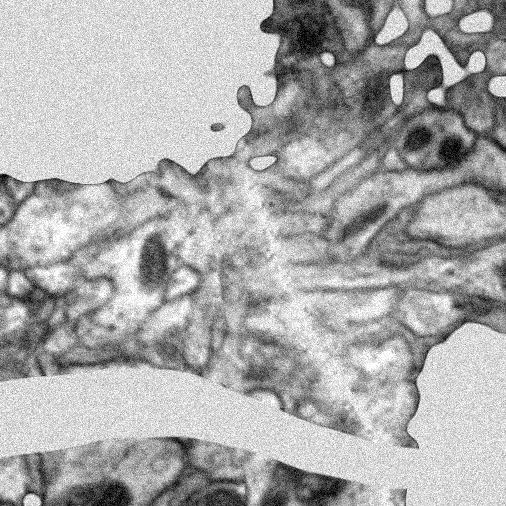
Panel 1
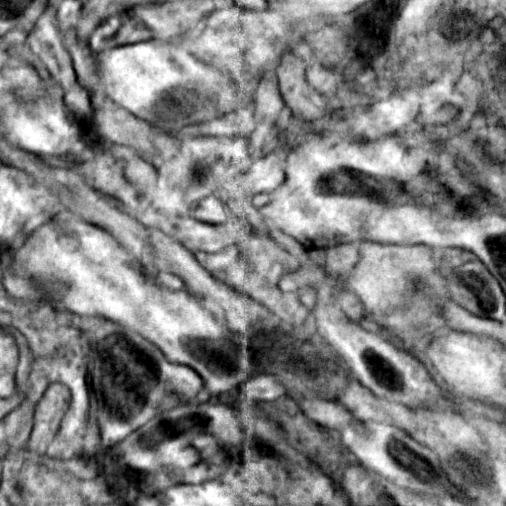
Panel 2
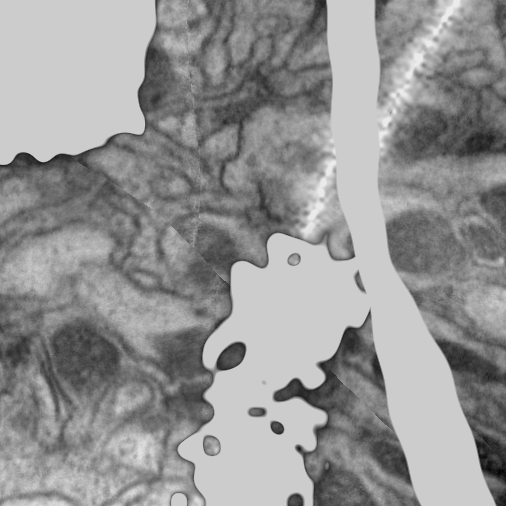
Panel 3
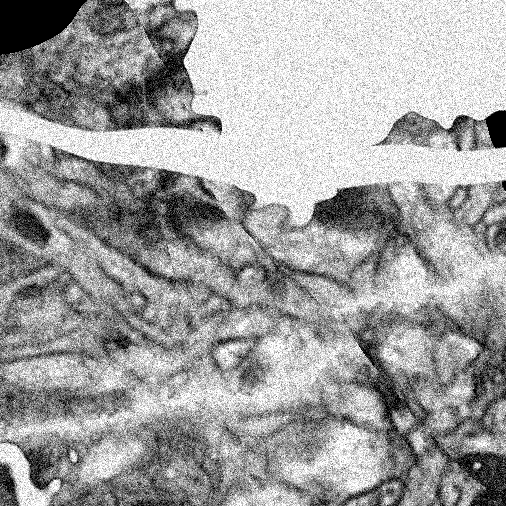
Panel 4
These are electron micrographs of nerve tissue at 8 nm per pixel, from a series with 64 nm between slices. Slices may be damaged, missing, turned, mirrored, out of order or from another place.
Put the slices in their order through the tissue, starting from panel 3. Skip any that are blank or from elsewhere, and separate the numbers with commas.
3, 2, 4, 1

